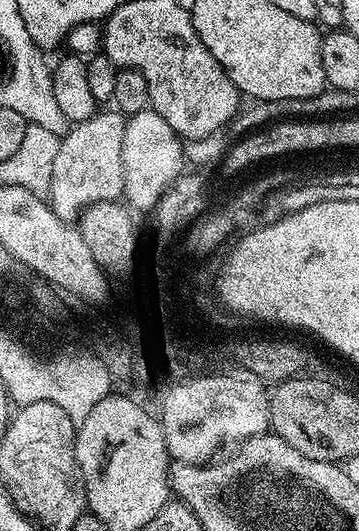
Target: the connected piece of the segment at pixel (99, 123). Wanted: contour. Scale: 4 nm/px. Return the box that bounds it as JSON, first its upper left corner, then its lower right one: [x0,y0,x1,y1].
[47,110,126,222]

